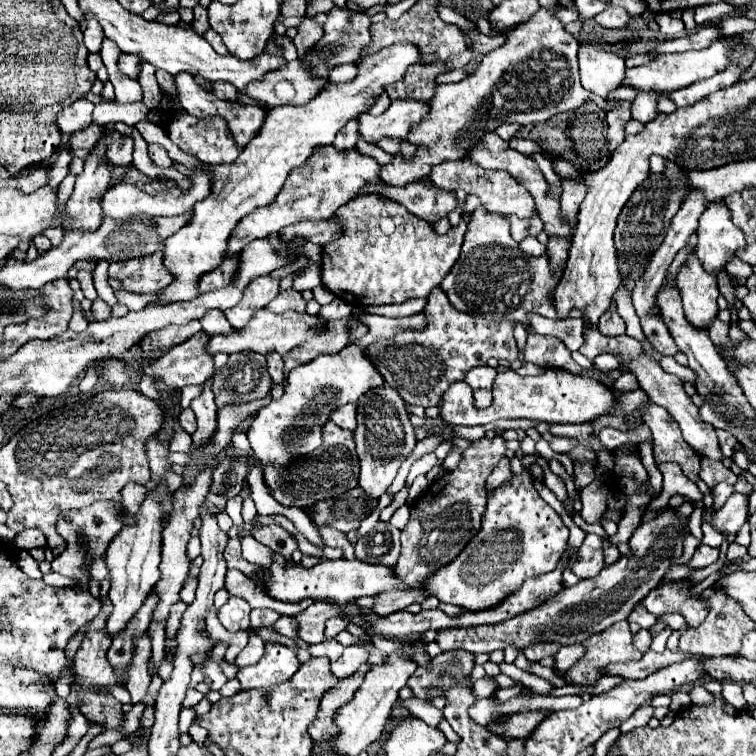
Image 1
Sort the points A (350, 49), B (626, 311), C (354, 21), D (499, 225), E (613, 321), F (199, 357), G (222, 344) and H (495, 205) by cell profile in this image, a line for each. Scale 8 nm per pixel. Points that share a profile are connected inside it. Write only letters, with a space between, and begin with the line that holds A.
A C
B
D
E
F
G
H

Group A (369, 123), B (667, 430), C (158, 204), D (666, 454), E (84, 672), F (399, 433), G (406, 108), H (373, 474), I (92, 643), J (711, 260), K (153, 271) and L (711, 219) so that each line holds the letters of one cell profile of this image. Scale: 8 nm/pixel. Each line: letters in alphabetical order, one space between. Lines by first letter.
A G
B D
C
E I
F H
J L
K

